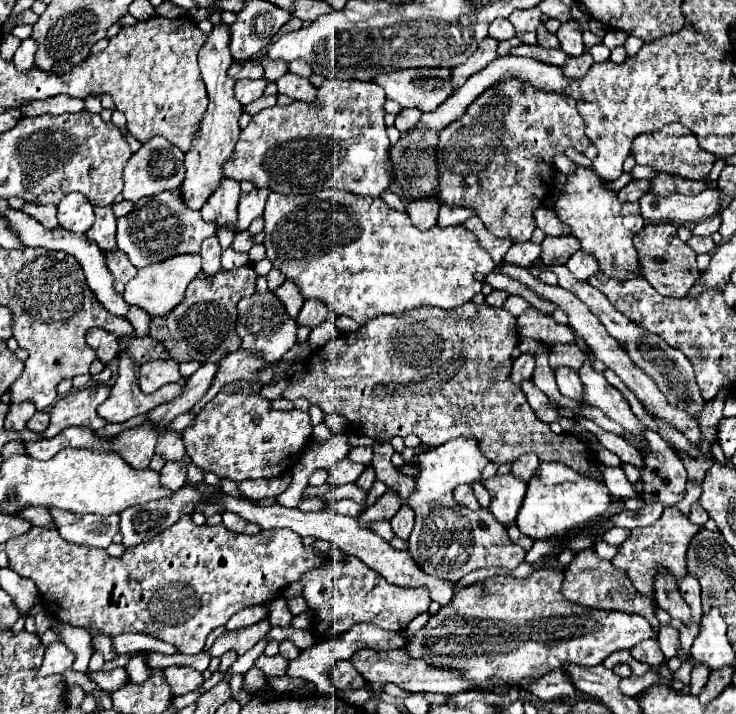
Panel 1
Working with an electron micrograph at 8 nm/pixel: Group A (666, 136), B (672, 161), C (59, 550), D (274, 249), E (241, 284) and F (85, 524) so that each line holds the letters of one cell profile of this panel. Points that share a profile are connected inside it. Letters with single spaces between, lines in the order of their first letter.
A B
C
D
E
F

